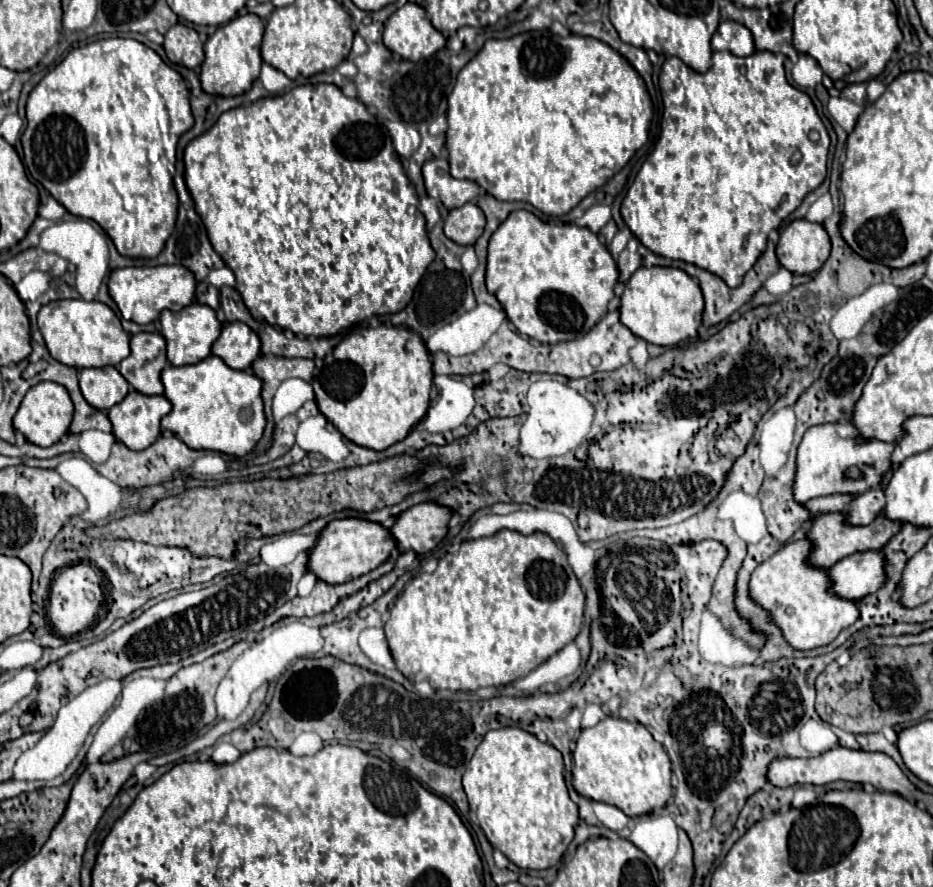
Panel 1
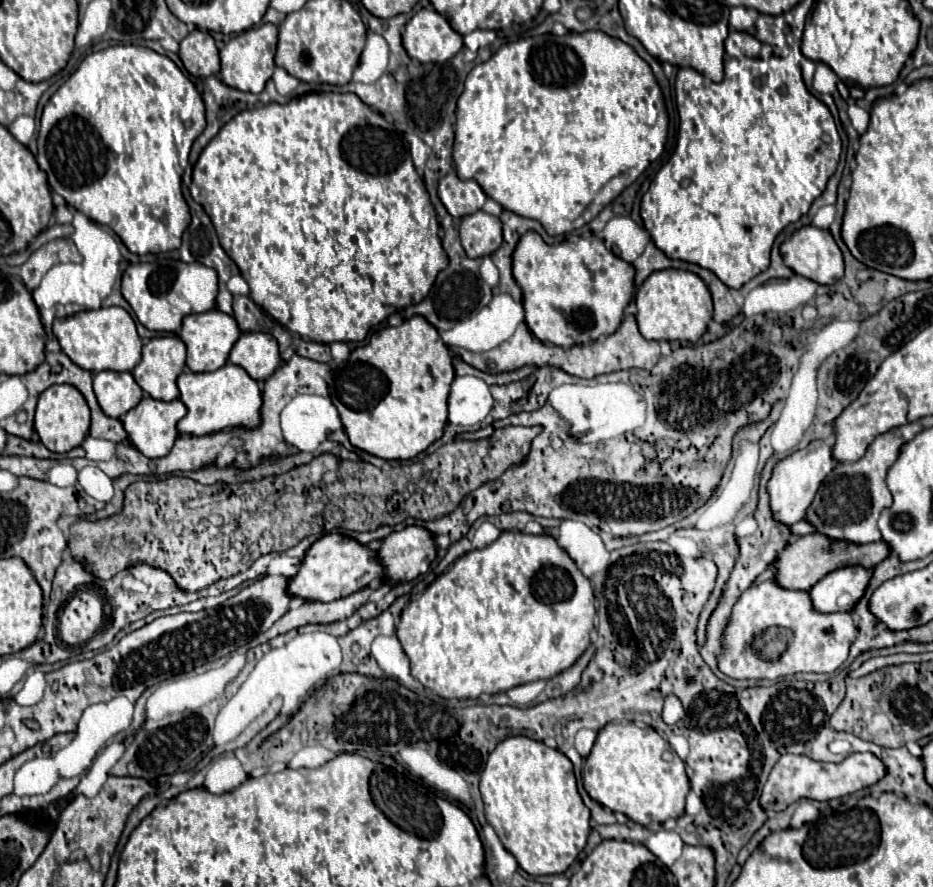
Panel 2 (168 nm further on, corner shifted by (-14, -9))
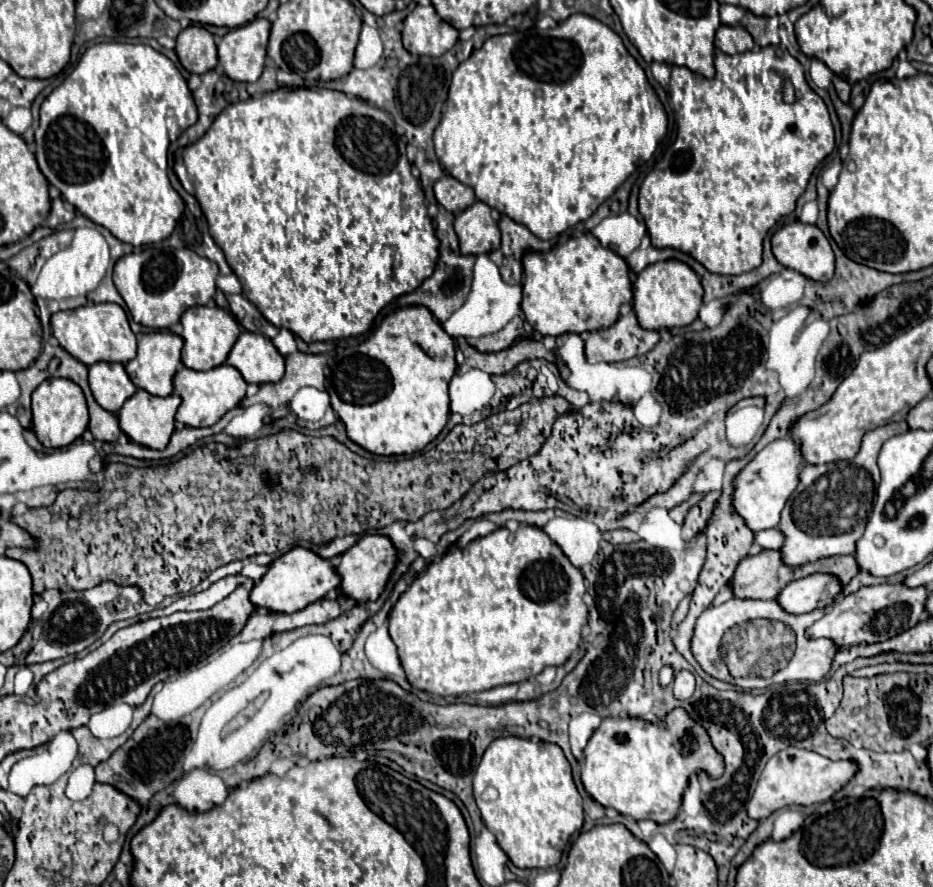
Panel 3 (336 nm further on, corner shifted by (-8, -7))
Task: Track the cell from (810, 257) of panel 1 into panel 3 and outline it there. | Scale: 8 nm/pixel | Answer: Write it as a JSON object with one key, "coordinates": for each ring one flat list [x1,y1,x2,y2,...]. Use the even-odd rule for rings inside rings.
{"coordinates":[[798,220,792,222,792,224,782,226,772,236,772,252,774,252,776,260,782,266,796,270,796,272,804,274,810,280,826,282,826,280,830,280,834,276,834,252,830,248,830,242,826,240,824,232,818,226,802,224]]}

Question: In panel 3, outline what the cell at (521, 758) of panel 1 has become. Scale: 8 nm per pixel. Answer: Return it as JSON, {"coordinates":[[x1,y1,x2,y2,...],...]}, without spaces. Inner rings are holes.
{"coordinates":[[516,736,496,738,484,752,474,774,474,796,486,828,496,836,500,848,518,868,550,868,560,862,560,856,574,832,584,822,583,800,574,786,570,764,558,744,534,744]]}

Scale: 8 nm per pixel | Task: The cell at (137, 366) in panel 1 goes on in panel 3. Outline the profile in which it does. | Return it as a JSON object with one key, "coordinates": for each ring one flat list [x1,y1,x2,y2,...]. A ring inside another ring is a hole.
{"coordinates":[[172,332,144,334,138,342,138,356,126,364,126,372,128,372,130,380,138,388,142,388,154,396,170,396,172,394,172,378,180,366,182,346,184,346,184,340]]}

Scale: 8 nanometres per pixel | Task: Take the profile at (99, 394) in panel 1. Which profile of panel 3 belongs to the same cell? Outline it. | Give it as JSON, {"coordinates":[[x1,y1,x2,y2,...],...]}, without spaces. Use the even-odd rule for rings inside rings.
{"coordinates":[[98,362,90,366,90,390,104,410,116,414,136,392,136,386,122,364]]}

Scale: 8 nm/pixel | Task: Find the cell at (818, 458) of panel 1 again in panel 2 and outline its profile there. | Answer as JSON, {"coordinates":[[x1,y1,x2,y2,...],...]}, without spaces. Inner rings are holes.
{"coordinates":[[814,440,804,450,798,450,792,456,788,456,776,464,774,474,768,482,774,520,784,522,784,524,796,524,802,518,806,518,806,510,810,508,822,480,826,480,826,476,838,466,838,460,834,460,832,450,834,450,834,446,828,444,826,440]]}

